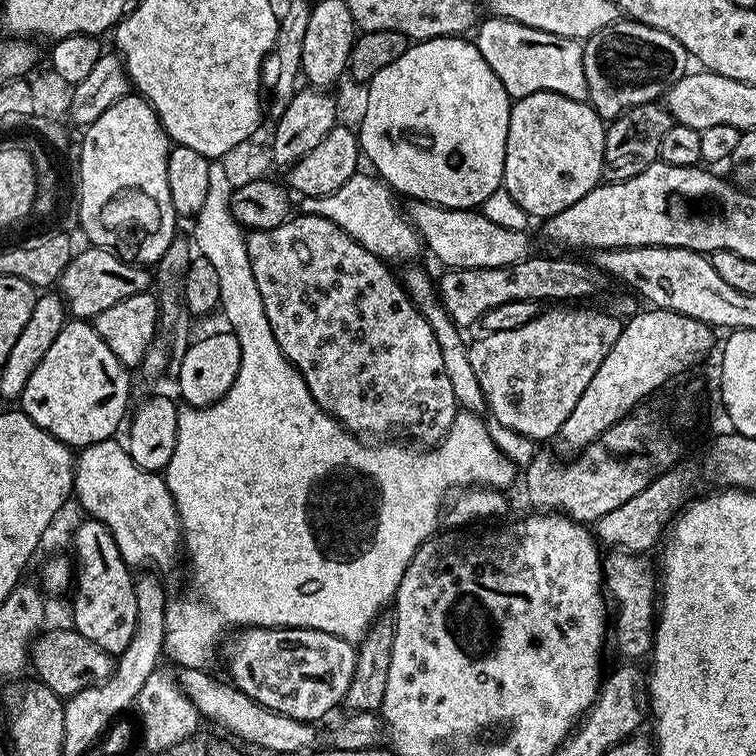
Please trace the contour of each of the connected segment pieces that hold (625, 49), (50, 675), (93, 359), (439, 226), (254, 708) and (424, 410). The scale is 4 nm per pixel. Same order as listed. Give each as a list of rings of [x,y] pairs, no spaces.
[[[621,18],[583,41],[587,103],[601,118],[615,118],[641,104],[659,101],[690,70],[688,51],[670,34],[637,20]]]
[[[65,628],[41,631],[32,642],[30,655],[31,667],[36,667],[35,679],[61,698],[73,696],[90,686],[101,684],[114,671],[113,653],[94,646],[94,642],[82,638],[82,634],[78,634],[75,629]]]
[[[72,318],[54,338],[34,374],[30,374],[18,404],[41,430],[79,450],[87,444],[113,439],[119,428],[121,431],[129,411],[128,391],[132,388],[128,376],[129,369],[114,358],[95,327],[89,321]]]
[[[412,200],[410,206],[412,206],[410,223],[417,237],[422,241],[423,247],[425,244],[445,264],[443,266],[445,269],[501,268],[502,266],[517,264],[537,255],[538,248],[536,248],[535,242],[527,236],[529,234],[527,231],[498,226],[498,222],[490,222],[490,218],[486,218],[483,211],[466,208],[440,208],[436,204],[427,204],[424,200]]]
[[[180,668],[178,679],[180,689],[194,702],[205,721],[217,720],[228,732],[233,732],[240,740],[253,744],[256,748],[265,748],[268,752],[303,752],[317,747],[315,723],[295,720],[282,713],[272,712],[256,704],[244,692],[227,679],[219,680],[211,671],[202,669]]]
[[[300,214],[297,220],[292,218],[287,221],[287,228],[288,233],[285,234],[284,241],[281,242],[276,256],[258,256],[258,254],[252,256],[254,282],[258,282],[258,290],[262,294],[262,306],[266,310],[266,318],[274,338],[278,342],[284,357],[302,374],[314,402],[326,414],[330,414],[334,419],[339,420],[353,434],[388,438],[391,437],[388,436],[391,432],[401,432],[402,435],[409,436],[412,439],[409,441],[420,446],[436,444],[440,439],[441,443],[453,431],[454,425],[452,423],[456,420],[458,405],[454,396],[454,389],[450,386],[446,370],[443,369],[442,350],[439,349],[438,338],[435,337],[434,330],[431,329],[420,309],[413,303],[405,285],[400,280],[396,281],[388,273],[388,268],[384,265],[387,263],[381,257],[363,248],[357,240],[347,236],[337,224],[332,224],[329,220],[322,219],[321,216]]]

